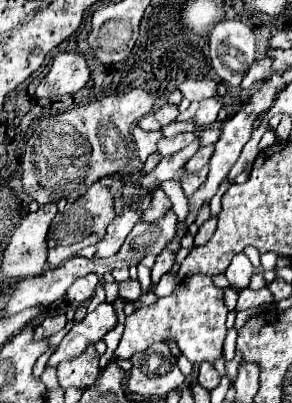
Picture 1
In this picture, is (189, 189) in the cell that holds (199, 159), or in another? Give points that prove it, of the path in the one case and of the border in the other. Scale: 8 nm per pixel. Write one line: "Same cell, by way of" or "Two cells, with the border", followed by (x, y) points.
Two cells, with the border (184, 169), (186, 169), (189, 173), (197, 172), (198, 170), (201, 170), (205, 165), (208, 164)

